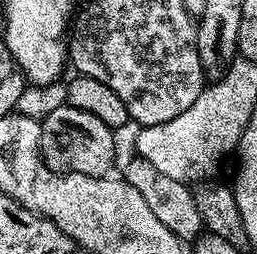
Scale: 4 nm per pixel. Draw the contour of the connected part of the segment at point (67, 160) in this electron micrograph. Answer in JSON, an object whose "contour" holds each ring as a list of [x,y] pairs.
{"contour":[[[66,104],[40,119],[40,124],[41,152],[45,161],[58,172],[104,178],[112,171],[109,169],[117,158],[115,131],[103,124],[99,116],[91,116],[91,112],[83,112],[83,108]]]}

